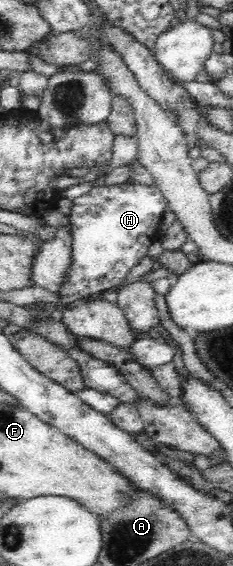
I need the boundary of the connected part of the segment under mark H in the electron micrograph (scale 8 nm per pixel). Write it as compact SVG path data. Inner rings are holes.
M128 182L105 186L95 184L88 193L77 197L73 201L71 214L68 216L72 226L72 255L73 264L68 270L68 277L64 287L56 293L57 303L29 303L36 305L36 308L29 310L33 318L37 320L61 320L62 314L56 313L61 305L71 303L75 300L95 298L99 293L111 290L123 283L133 267L141 263L141 259L148 255L149 246L158 238L159 224L162 224L167 200L162 191L154 184L141 185L139 183L128 184Z

